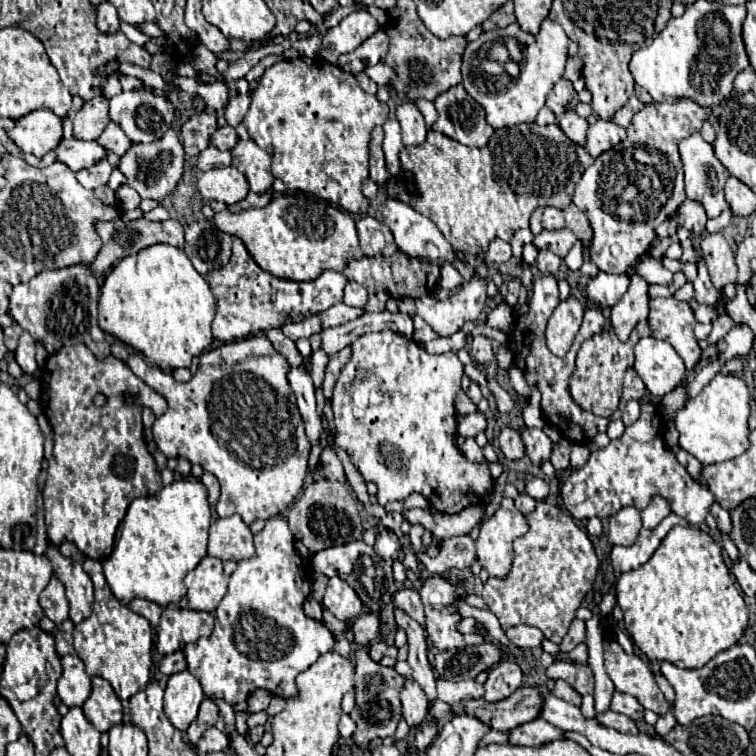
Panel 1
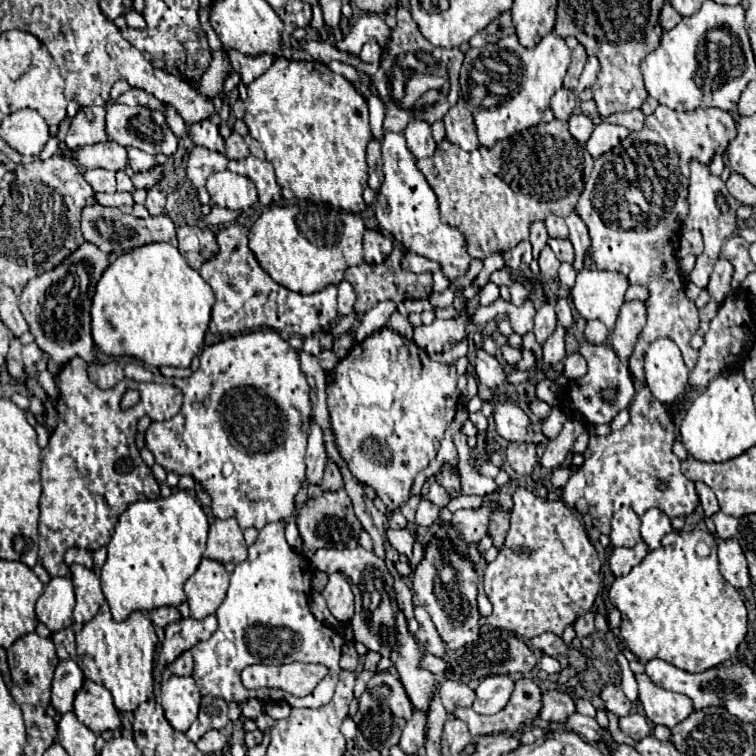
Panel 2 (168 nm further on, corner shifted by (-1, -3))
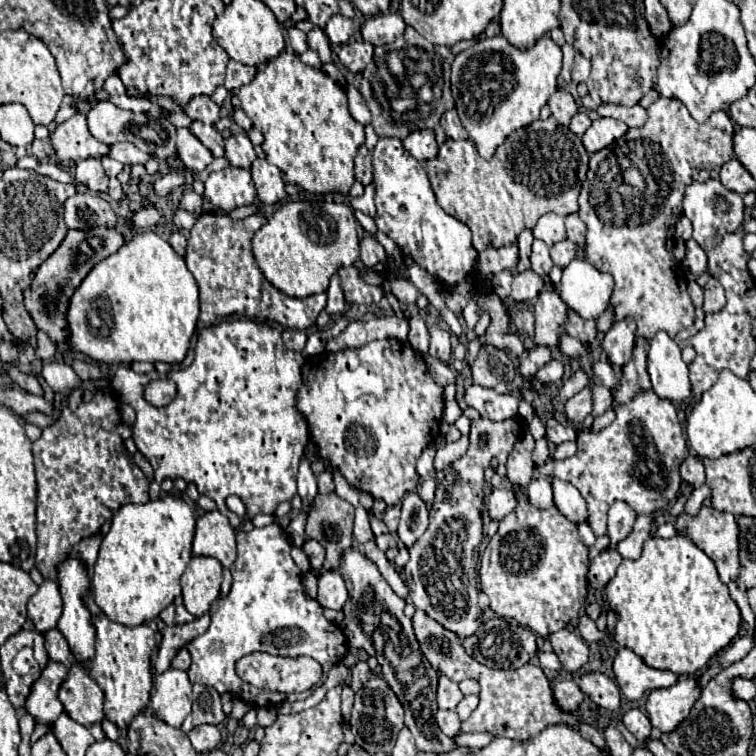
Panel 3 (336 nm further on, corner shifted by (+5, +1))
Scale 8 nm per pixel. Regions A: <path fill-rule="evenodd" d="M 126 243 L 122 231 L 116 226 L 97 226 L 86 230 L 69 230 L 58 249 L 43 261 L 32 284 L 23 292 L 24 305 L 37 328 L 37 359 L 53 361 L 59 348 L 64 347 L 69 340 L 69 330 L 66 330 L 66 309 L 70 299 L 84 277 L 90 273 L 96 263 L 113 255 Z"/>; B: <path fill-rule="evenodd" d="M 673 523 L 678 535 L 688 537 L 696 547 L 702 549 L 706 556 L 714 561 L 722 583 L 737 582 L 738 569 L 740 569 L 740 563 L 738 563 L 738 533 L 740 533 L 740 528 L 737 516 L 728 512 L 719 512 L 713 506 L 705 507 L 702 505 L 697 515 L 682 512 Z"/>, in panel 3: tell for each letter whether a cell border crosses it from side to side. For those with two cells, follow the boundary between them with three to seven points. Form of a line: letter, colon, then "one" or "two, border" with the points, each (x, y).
A: two, border (37, 330), (43, 331), (58, 348)
B: one

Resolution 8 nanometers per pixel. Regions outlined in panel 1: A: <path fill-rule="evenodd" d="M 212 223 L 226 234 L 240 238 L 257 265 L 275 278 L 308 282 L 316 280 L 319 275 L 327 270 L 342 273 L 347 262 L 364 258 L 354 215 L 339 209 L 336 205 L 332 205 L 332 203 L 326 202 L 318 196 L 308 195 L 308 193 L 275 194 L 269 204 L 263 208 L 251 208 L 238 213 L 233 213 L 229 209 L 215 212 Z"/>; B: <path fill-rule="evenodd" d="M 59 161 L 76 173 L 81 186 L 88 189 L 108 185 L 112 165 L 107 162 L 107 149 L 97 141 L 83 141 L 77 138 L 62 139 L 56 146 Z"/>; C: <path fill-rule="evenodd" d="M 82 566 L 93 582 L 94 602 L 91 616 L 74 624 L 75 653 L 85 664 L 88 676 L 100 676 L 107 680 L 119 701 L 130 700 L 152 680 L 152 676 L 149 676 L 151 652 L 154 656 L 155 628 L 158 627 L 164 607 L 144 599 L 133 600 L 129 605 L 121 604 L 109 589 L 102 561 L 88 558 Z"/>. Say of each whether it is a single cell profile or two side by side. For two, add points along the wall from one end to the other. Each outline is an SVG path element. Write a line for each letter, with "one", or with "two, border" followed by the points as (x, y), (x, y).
A: one
B: two, border (104, 159), (88, 167), (81, 168), (76, 173)
C: two, border (128, 607), (142, 615), (154, 628)

